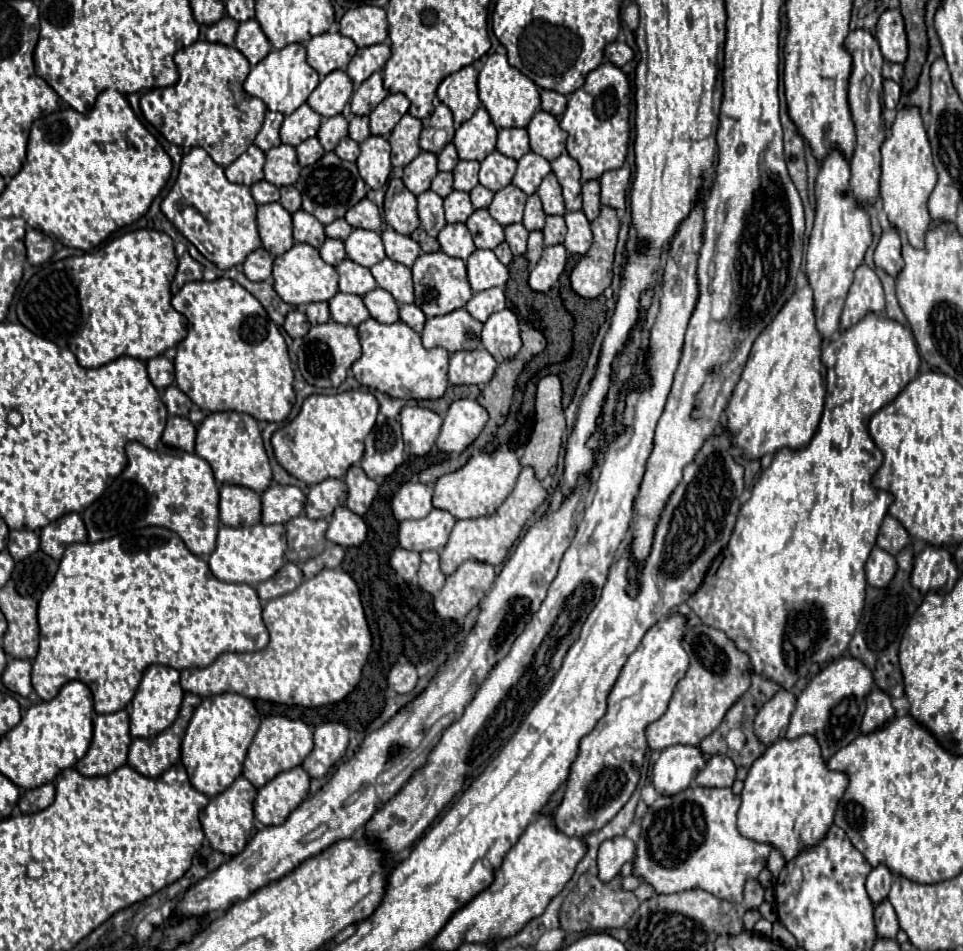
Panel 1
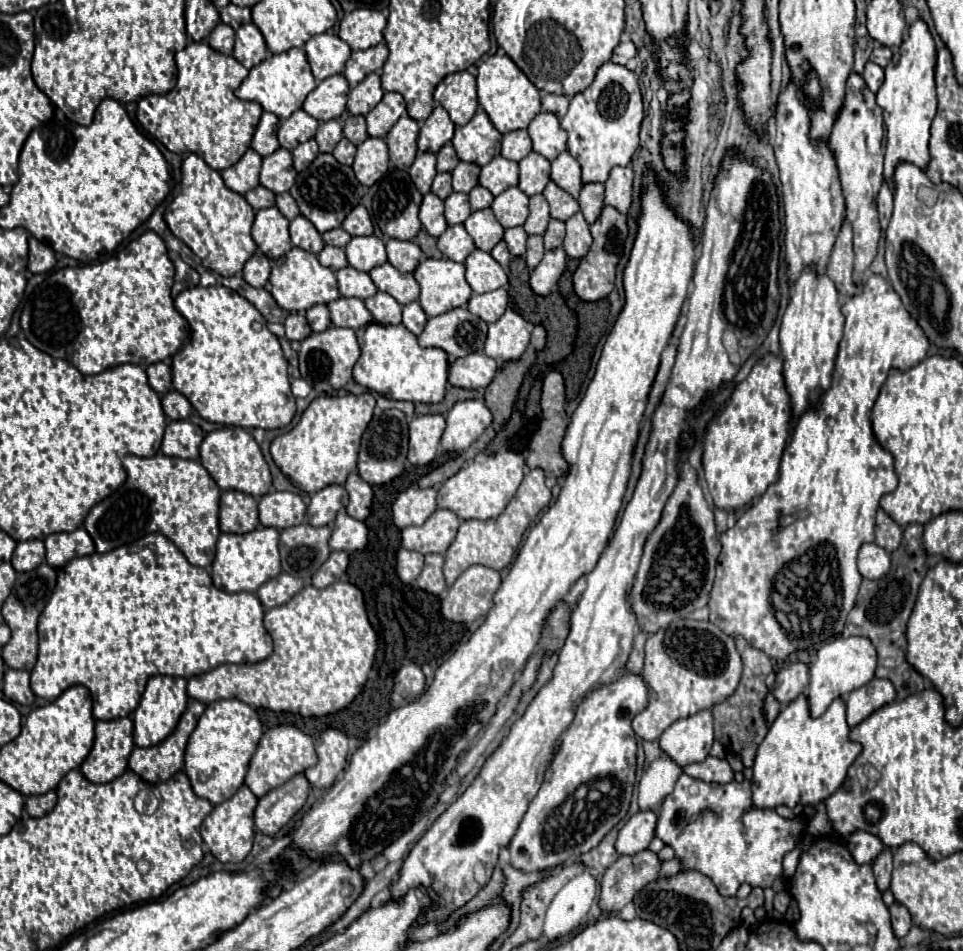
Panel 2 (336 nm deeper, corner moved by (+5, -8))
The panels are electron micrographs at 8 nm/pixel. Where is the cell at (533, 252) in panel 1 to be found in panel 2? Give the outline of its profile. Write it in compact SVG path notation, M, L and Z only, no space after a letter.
M530 236L528 238L528 252L526 252L526 262L528 268L534 270L538 266L538 262L544 256L544 246L542 246L542 236Z

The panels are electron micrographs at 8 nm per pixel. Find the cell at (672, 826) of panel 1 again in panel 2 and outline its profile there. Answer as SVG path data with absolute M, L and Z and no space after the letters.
M682 774L674 786L674 792L668 794L662 804L656 836L662 838L664 844L674 848L676 858L680 858L684 864L684 870L698 870L706 874L716 884L722 896L734 896L742 882L748 882L750 886L770 888L772 882L782 876L782 858L800 844L804 830L806 822L802 816L794 816L792 820L788 820L778 816L776 810L758 810L752 804L752 790L748 780L718 784Z

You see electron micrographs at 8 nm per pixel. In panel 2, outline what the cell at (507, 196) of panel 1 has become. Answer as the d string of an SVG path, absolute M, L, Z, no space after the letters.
M512 186L494 198L492 210L504 228L522 226L528 218L528 196L520 188Z

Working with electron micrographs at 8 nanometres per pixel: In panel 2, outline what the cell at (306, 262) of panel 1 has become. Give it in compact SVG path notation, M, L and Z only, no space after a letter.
M292 248L282 258L278 258L272 266L270 274L270 294L284 310L308 310L316 304L328 304L340 298L336 274L318 262L318 256L306 252L302 248Z

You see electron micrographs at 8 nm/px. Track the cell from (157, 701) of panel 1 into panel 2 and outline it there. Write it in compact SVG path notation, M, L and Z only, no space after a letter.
M154 676L148 680L148 686L142 694L142 700L134 712L134 742L136 746L154 746L160 744L162 740L166 740L182 712L186 710L186 702L188 702L188 694L186 694L186 680L184 678L176 678L176 676Z

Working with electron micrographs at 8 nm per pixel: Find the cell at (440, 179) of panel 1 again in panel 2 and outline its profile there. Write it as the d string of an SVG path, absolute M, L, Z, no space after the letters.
M446 172L446 174L438 174L438 176L434 178L432 192L434 192L438 198L442 198L442 200L446 200L446 198L452 194L452 184L450 184L450 174L448 174L448 172Z

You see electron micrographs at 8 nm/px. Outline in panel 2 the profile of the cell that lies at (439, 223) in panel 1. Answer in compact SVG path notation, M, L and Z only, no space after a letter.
M426 194L420 206L420 220L430 236L440 236L448 224L444 218L444 202L436 194Z

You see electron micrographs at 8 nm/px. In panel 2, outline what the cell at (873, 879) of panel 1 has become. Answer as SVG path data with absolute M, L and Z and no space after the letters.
M856 830L854 834L848 836L848 848L858 864L872 864L884 846L882 846L882 840L878 836Z

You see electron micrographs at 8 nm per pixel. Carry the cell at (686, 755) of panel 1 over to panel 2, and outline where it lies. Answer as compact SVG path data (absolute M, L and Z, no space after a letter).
M700 710L688 718L676 720L660 736L660 748L680 766L702 762L712 746L712 710Z

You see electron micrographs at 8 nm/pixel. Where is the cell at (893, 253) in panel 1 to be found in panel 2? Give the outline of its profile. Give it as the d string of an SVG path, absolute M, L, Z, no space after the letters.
M886 180L882 182L882 188L880 188L878 198L876 198L876 204L878 204L878 212L880 212L880 224L886 230L888 222L892 218L892 188L890 188L890 184Z

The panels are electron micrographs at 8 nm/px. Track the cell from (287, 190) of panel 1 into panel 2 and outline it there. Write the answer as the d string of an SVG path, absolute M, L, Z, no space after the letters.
M282 192L282 194L276 194L276 208L288 218L288 220L294 220L300 212L298 212L298 206L294 202L294 198L288 194L288 192Z

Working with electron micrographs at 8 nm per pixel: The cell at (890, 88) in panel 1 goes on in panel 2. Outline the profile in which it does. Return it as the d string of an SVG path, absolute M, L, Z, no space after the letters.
M866 62L864 72L862 72L862 78L866 80L868 88L870 88L872 92L876 92L876 90L880 88L880 84L884 82L884 68L880 68L880 66L874 64L874 62Z

